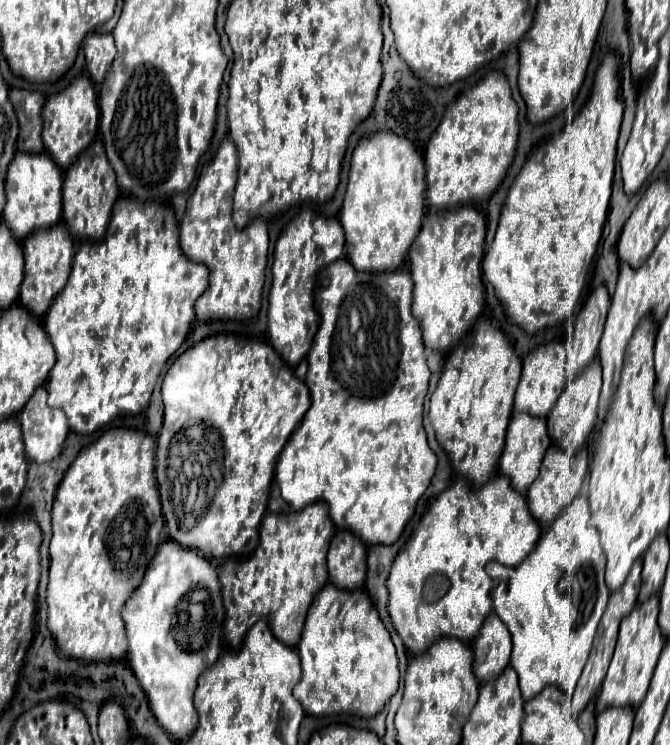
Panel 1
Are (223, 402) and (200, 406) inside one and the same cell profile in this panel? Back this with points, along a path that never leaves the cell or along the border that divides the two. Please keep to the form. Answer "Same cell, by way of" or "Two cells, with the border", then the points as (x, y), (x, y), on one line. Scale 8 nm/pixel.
Same cell, by way of (211, 402)

